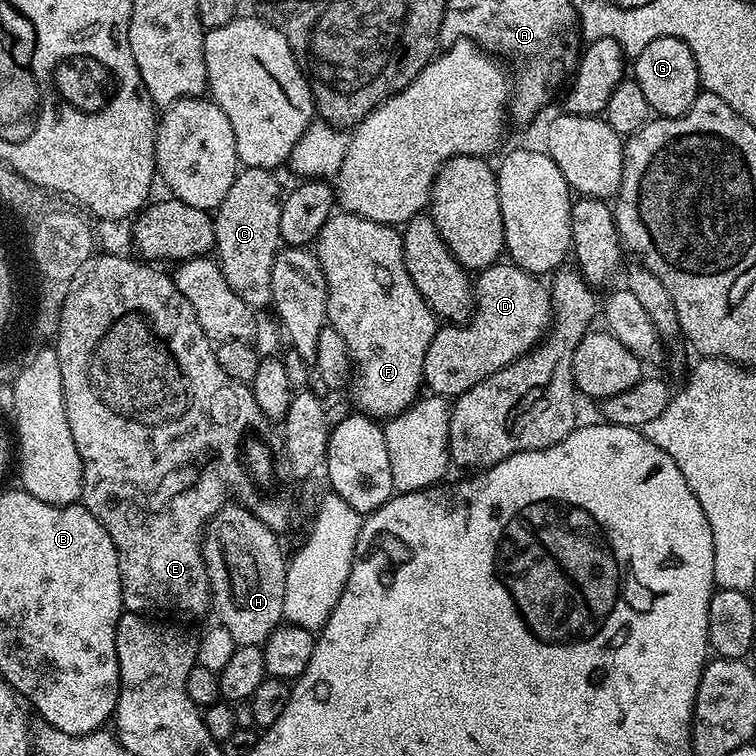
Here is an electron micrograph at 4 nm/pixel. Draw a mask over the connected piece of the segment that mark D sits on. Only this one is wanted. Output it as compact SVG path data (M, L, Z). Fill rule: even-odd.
M497 262L489 268L479 269L477 276L480 277L474 280L474 315L461 324L448 322L437 327L430 342L430 350L424 359L424 384L431 395L455 398L478 386L478 382L490 378L490 374L513 364L536 347L552 322L552 293L549 285L540 281L543 279L539 275L522 270L511 262Z

